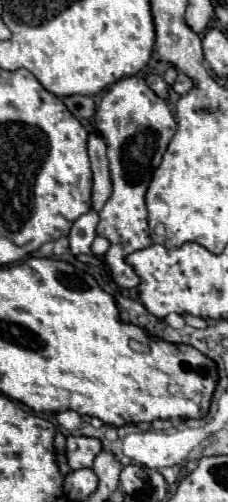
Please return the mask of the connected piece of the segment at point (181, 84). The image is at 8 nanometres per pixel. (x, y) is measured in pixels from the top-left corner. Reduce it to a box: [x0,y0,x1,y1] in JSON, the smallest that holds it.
[174,72,192,94]

